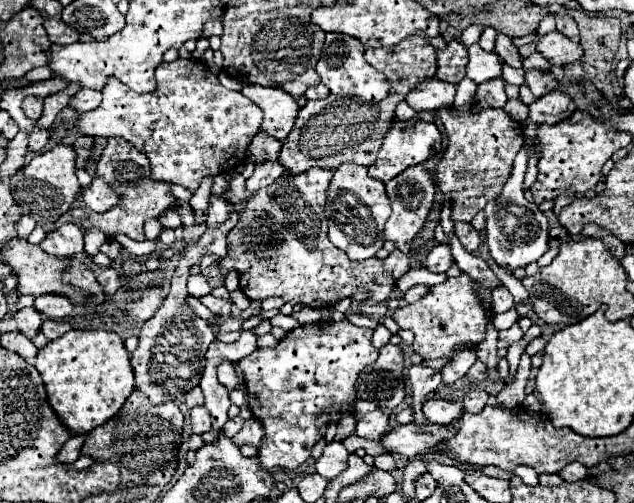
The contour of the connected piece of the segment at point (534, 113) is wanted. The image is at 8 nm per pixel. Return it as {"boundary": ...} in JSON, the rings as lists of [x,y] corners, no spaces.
{"boundary":[[[554,90],[538,98],[534,106],[530,106],[530,120],[536,124],[558,124],[566,120],[570,114],[574,114],[574,110],[574,100],[566,92]]]}

